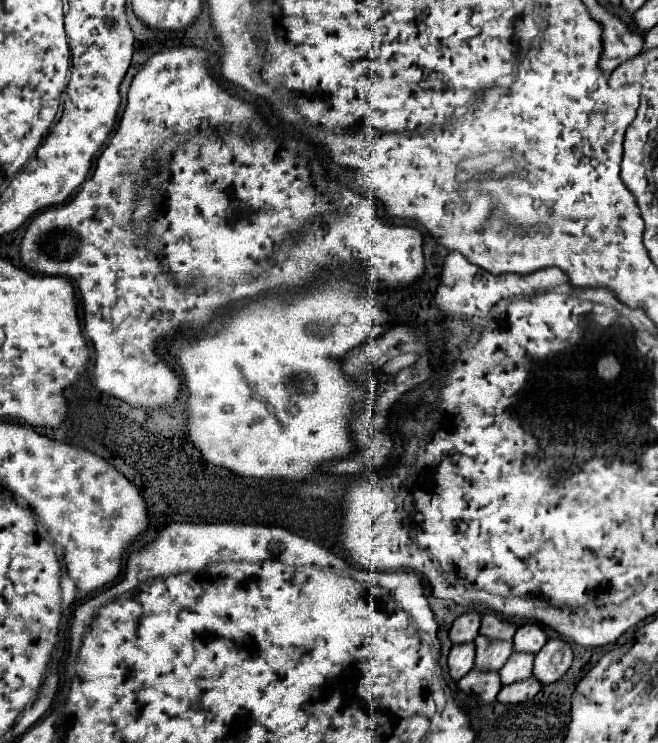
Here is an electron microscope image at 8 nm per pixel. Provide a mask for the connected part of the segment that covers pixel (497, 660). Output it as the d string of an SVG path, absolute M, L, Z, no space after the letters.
M485 636L475 638L475 668L479 670L499 670L507 658L513 652L513 642L511 640L491 640Z

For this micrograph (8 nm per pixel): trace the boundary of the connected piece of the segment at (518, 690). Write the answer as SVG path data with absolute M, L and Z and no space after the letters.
M531 676L527 680L519 680L515 684L503 686L497 698L503 704L517 704L517 702L525 702L525 700L533 698L539 690L541 690L541 682L535 676Z

